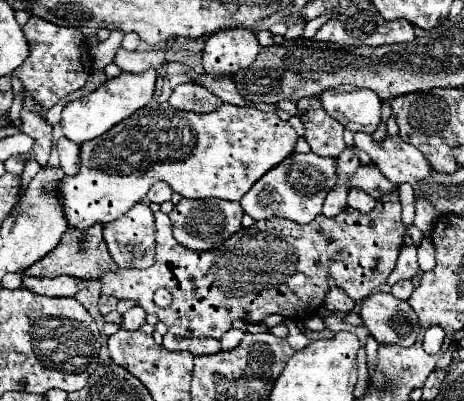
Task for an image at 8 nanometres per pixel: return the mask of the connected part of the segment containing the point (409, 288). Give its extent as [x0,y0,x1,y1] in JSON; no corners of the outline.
[391,280,413,300]

